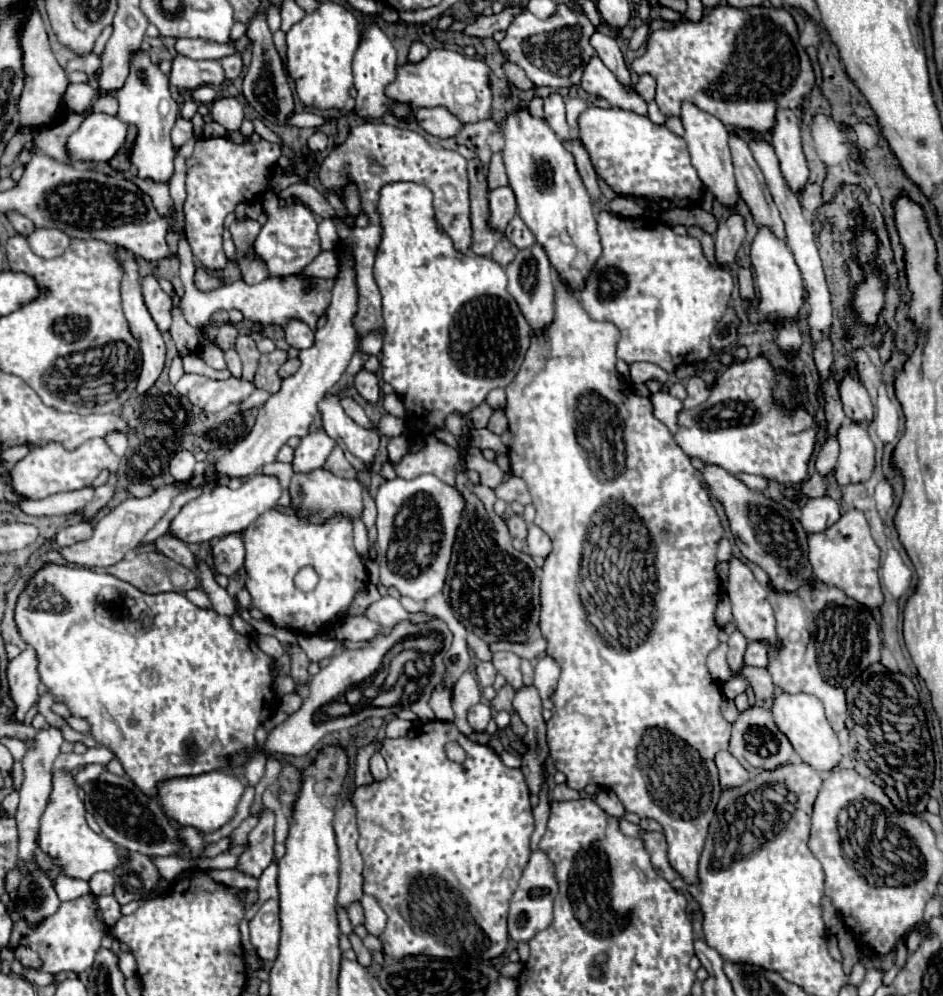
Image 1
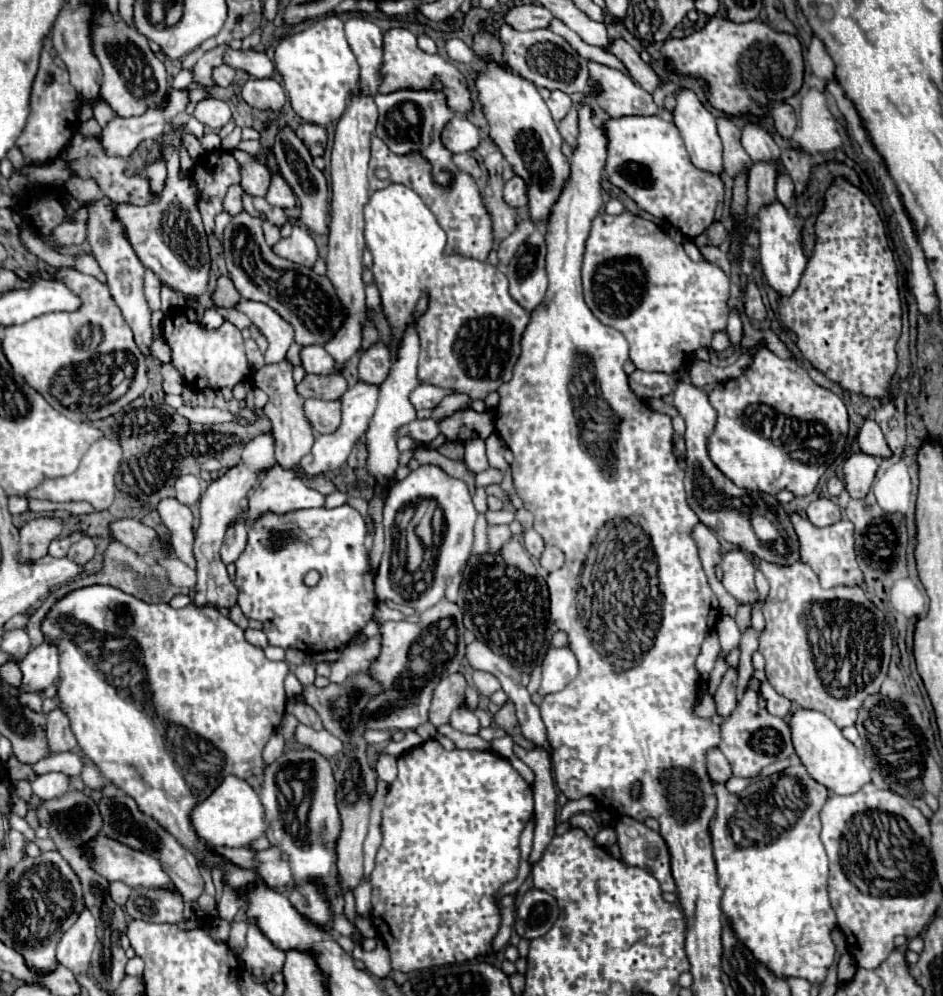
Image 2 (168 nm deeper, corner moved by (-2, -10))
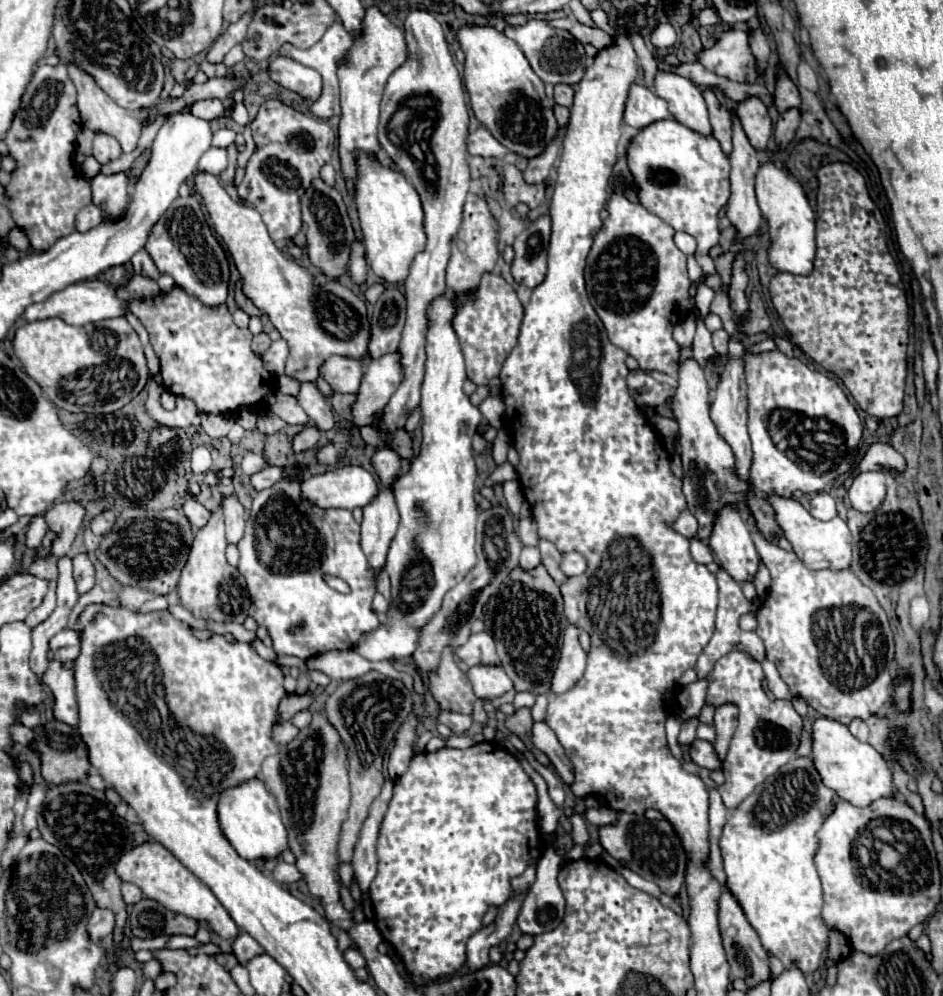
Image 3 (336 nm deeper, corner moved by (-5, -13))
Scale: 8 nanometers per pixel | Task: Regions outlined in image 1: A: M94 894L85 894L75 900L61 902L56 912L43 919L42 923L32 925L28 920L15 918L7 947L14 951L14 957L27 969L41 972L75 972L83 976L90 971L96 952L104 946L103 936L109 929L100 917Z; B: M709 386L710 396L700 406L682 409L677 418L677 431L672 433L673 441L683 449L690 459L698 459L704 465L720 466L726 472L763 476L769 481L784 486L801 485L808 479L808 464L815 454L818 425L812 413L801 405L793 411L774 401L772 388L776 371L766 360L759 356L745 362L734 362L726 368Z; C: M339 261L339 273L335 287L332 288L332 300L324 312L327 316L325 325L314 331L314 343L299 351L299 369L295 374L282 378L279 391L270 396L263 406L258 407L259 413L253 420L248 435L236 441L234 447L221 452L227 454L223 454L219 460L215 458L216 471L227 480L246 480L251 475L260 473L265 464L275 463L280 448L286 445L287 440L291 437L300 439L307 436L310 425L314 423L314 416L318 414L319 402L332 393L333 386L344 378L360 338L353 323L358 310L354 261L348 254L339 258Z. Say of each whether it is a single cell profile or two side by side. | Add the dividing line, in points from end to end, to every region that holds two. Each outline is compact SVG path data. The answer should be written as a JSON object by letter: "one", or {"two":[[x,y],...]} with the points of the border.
{"A":{"two":[[14,951],[21,944],[31,947],[41,959],[39,968]]},"B":"one","C":"one"}

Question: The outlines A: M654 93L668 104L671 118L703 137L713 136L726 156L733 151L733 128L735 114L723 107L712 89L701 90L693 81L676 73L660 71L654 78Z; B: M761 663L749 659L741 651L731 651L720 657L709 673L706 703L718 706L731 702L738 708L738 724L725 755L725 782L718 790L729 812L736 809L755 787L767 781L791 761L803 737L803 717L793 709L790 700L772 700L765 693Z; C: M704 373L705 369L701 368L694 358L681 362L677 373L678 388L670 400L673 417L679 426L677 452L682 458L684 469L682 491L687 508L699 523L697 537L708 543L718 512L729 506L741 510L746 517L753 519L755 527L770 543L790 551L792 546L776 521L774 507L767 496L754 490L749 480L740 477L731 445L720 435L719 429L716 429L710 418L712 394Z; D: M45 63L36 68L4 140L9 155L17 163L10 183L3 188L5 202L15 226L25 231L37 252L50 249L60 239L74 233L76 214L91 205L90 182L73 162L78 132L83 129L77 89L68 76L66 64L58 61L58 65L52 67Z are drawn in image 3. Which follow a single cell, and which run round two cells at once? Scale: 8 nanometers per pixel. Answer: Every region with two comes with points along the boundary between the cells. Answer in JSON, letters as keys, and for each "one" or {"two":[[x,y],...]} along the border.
{"A":{"two":[[703,90],[702,96],[705,101],[712,135]]},"B":"one","C":"one","D":"one"}

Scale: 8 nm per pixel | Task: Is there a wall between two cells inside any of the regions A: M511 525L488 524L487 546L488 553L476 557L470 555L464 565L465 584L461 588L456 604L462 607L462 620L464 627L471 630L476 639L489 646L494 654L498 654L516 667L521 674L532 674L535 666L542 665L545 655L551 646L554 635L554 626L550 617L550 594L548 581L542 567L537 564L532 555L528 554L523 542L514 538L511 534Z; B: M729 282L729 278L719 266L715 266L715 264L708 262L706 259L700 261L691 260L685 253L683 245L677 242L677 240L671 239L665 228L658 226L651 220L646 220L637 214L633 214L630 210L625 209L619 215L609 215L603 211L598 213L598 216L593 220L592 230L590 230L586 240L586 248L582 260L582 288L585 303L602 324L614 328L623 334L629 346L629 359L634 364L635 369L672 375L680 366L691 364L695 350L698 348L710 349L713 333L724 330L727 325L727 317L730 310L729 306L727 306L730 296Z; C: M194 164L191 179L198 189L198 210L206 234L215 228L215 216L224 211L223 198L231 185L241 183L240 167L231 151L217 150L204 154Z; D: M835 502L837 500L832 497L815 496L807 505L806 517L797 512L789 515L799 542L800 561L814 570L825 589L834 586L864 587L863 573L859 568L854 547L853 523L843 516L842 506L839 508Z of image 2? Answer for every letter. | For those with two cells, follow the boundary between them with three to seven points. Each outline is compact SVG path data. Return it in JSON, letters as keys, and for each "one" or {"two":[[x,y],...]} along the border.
{"A":{"two":[[513,538],[507,541],[498,553],[488,553]]},"B":"one","C":"one","D":{"two":[[806,517],[817,526],[831,525],[844,517]]}}

